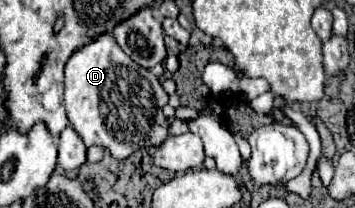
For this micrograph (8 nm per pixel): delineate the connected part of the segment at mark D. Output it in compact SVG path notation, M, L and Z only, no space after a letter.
M109 33L75 51L65 65L65 109L71 127L87 147L105 147L115 159L127 159L143 147L157 147L169 137L169 121L161 111L167 105L167 99L169 95L161 87L159 79L149 69L139 67L129 55L125 55Z

